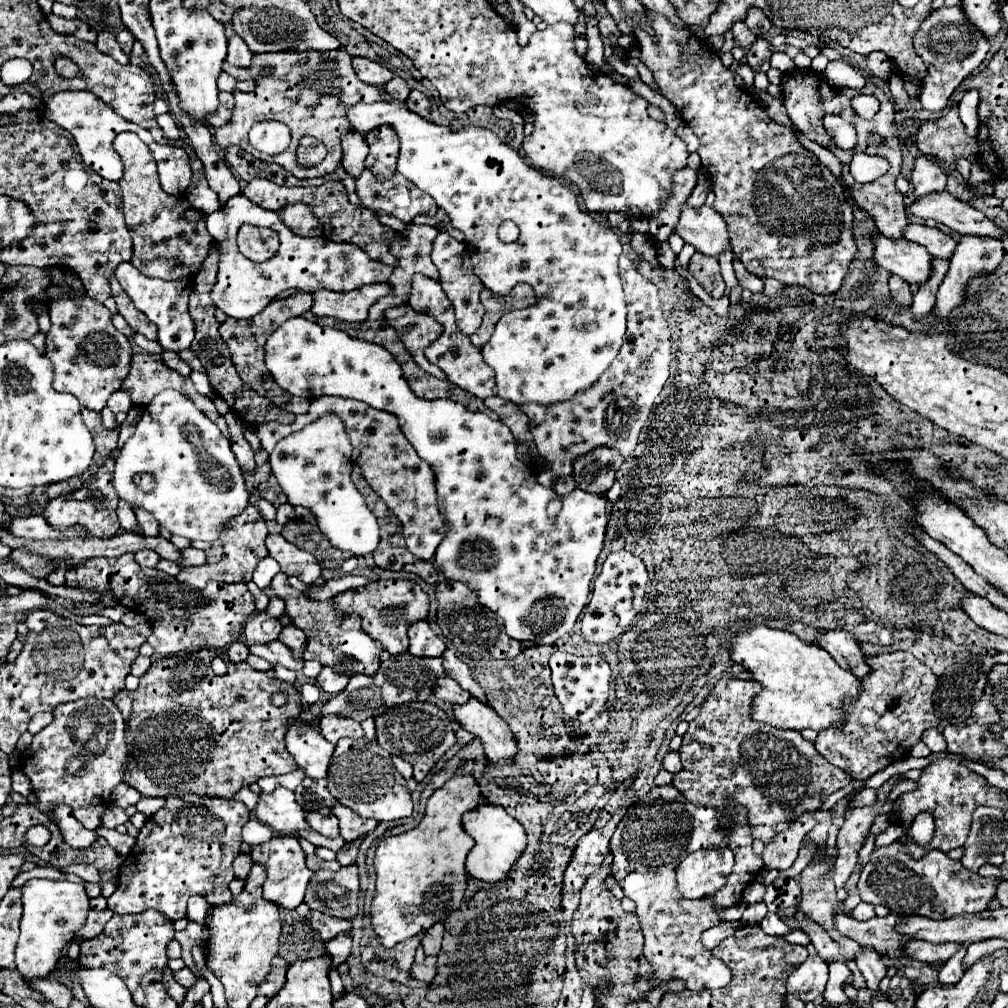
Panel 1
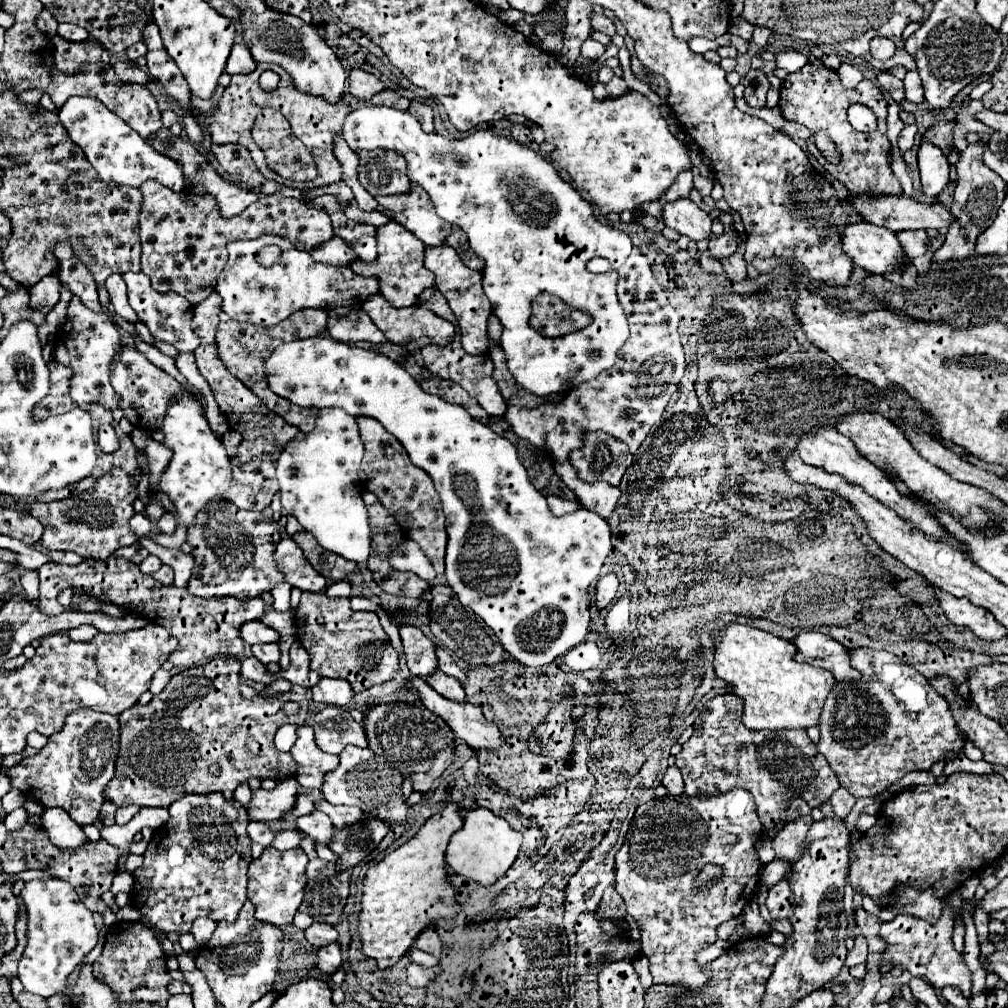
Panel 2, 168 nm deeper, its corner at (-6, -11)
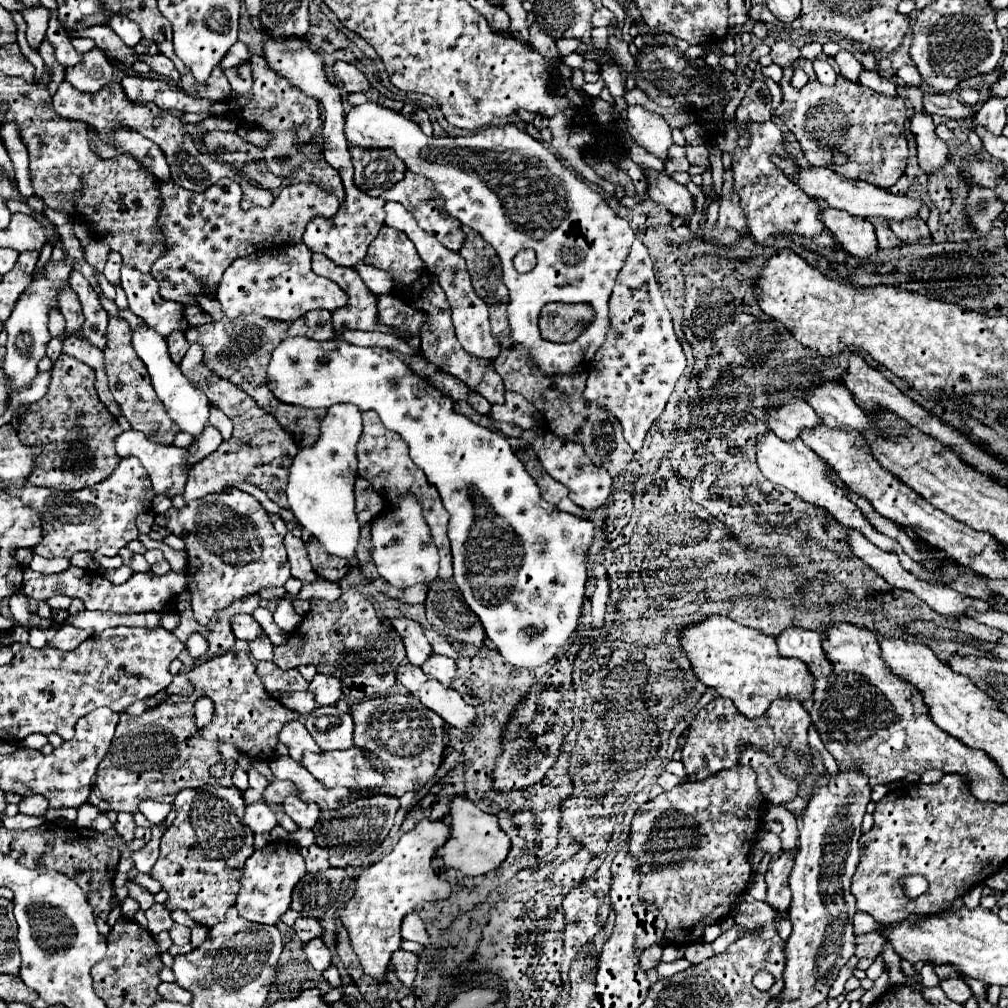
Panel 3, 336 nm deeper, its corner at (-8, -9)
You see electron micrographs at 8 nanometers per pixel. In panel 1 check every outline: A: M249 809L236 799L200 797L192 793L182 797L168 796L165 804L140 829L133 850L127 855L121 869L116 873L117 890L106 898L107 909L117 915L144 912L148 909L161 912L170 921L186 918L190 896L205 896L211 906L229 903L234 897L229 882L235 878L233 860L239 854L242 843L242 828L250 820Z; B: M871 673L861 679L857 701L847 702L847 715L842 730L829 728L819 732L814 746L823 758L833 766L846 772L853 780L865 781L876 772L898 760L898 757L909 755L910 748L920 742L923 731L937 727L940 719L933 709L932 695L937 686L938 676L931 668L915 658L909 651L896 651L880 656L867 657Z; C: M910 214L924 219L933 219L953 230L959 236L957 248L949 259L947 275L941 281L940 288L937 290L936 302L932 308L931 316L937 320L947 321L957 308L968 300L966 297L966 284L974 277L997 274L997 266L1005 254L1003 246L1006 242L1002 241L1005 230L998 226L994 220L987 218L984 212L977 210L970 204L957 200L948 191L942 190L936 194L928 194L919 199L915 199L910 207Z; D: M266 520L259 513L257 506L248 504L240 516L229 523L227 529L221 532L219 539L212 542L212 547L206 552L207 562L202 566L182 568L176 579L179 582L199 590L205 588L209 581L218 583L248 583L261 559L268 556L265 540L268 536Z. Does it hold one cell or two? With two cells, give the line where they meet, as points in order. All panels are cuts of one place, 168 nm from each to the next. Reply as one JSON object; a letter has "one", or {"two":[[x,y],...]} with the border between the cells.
{"A":"one","B":"one","C":{"two":[[959,236],[995,236],[1001,239]]},"D":"one"}

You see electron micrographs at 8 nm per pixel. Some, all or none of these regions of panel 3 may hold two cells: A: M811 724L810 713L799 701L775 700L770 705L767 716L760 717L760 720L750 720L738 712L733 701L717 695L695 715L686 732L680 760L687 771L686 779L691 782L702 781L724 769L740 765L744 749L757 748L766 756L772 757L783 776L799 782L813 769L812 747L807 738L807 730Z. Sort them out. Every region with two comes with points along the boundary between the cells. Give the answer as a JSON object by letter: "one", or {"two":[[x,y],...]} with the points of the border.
{"A":"one"}

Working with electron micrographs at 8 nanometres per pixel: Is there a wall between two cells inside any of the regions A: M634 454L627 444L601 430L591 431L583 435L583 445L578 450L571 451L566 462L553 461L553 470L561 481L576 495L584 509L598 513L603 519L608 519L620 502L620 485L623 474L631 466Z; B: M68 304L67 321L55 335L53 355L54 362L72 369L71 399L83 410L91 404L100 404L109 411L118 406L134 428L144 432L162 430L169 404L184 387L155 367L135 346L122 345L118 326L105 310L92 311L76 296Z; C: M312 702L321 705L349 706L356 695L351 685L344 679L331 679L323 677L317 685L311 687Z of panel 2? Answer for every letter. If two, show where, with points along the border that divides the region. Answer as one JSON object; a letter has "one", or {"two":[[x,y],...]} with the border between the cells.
{"A":{"two":[[569,459],[575,473],[583,481],[605,481],[617,486]]},"B":{"two":[[122,346],[111,359],[109,366],[109,382],[118,397],[118,405]]},"C":"one"}

